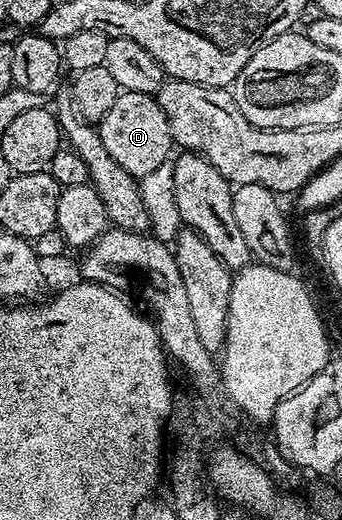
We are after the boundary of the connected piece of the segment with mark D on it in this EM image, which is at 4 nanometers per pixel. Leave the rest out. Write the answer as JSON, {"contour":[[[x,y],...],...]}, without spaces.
{"contour":[[[121,91],[115,105],[111,105],[111,109],[107,109],[101,118],[99,130],[107,153],[111,153],[111,157],[115,157],[115,161],[119,161],[119,165],[123,165],[123,169],[139,181],[170,162],[169,150],[175,147],[173,134],[154,96]]]}

